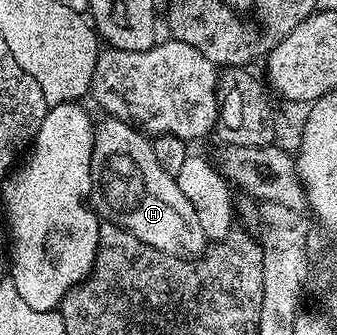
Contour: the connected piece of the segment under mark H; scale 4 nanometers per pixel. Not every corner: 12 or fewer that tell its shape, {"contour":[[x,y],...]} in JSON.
{"contour":[[133,124],[93,133],[104,222],[176,259],[204,255],[191,201]]}

